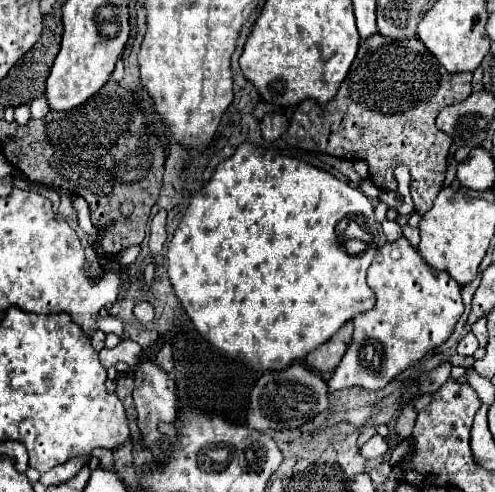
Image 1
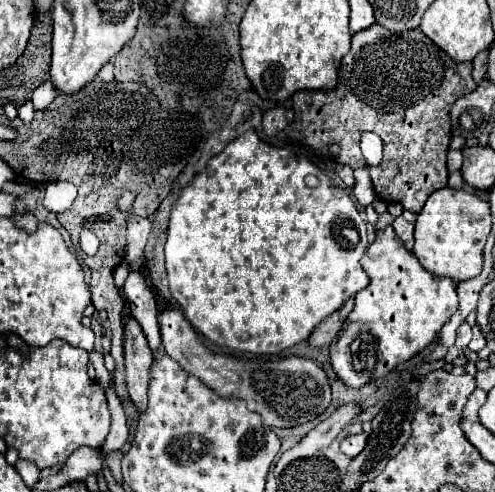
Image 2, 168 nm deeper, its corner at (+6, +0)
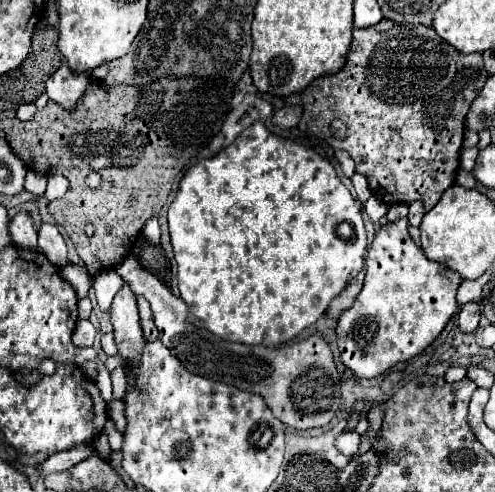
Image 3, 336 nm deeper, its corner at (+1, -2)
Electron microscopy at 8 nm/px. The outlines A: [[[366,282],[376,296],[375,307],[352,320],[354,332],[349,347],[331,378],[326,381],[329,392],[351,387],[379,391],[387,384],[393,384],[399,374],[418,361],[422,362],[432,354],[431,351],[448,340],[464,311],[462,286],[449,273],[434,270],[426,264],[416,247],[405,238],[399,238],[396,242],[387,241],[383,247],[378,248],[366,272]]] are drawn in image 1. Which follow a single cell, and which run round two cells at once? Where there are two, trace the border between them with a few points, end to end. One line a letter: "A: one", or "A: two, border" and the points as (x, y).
A: one

